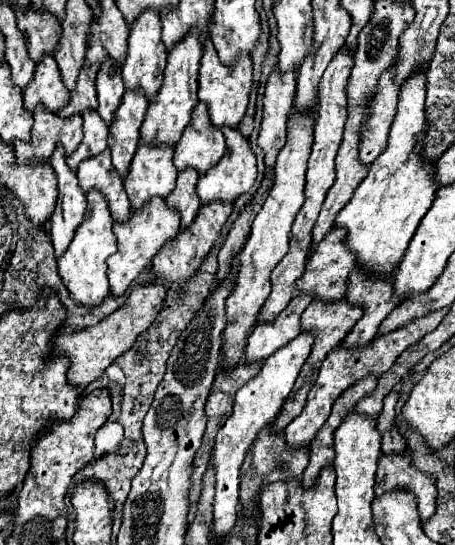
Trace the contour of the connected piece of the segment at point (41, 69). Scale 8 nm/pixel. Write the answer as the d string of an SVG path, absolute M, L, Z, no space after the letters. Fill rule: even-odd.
M45 56L35 68L35 78L31 82L31 88L23 92L23 102L25 110L29 112L33 112L41 104L53 114L57 114L61 108L69 104L69 92L61 82L59 68L53 56Z

